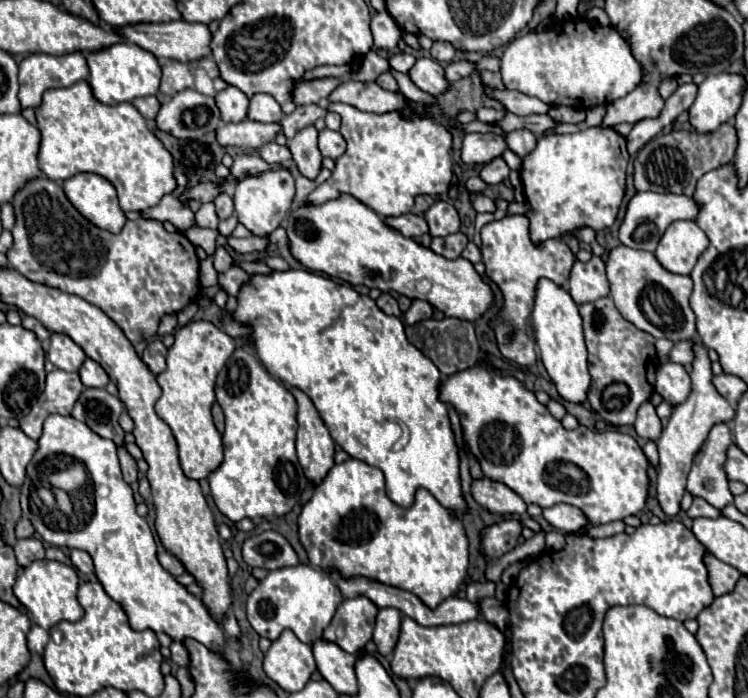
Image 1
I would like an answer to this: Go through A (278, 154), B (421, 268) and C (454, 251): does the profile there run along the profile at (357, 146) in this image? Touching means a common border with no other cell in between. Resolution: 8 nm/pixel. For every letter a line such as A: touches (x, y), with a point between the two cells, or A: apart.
A: apart
B: touches (355, 199)
C: apart

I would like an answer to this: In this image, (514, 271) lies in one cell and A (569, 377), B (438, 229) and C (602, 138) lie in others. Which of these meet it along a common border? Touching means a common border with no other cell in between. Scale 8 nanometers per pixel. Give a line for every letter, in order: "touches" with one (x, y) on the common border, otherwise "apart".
A: touches (533, 306)
B: apart
C: touches (530, 233)

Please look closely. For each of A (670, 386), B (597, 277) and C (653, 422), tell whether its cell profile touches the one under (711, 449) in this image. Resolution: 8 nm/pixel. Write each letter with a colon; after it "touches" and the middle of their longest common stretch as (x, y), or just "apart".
A: apart
B: apart
C: apart

